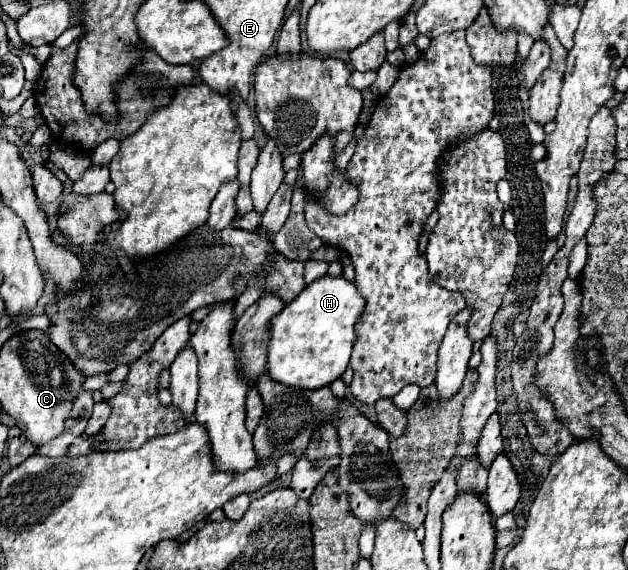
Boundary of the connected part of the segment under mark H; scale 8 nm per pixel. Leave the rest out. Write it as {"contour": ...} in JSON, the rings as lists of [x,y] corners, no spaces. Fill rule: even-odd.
{"contour":[[[322,276],[288,302],[268,322],[268,374],[274,382],[296,386],[304,390],[328,386],[340,378],[348,366],[352,344],[356,340],[354,322],[364,310],[364,298],[360,298],[354,282],[338,276]]]}

